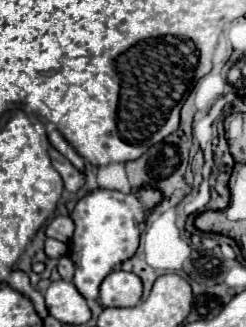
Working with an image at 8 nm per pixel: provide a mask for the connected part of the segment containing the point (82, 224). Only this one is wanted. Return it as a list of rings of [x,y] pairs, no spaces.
[[[142,184],[138,190],[134,192],[120,192],[120,190],[92,190],[88,192],[84,198],[80,198],[70,214],[70,218],[74,220],[74,236],[70,240],[70,260],[76,266],[74,272],[74,286],[78,288],[78,292],[86,298],[86,300],[96,300],[100,294],[100,284],[102,280],[122,262],[126,262],[128,258],[132,258],[136,254],[136,248],[140,244],[140,224],[146,220],[146,212],[150,212],[156,204],[160,204],[162,200],[162,192],[158,188],[152,188],[150,184]]]

